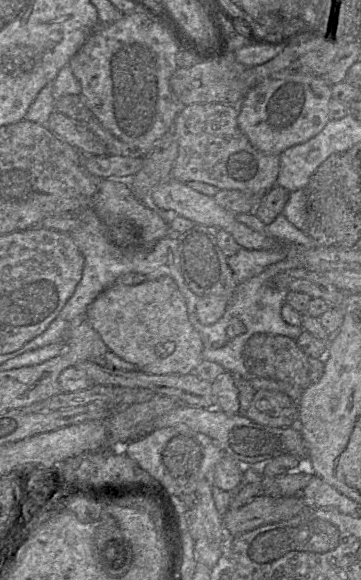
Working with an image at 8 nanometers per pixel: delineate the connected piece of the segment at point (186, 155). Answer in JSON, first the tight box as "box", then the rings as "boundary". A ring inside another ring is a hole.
{"box":[170,104,279,195],"boundary":[[[189,104],[182,106],[176,115],[172,132],[178,143],[170,178],[180,182],[199,181],[225,190],[238,190],[249,195],[265,195],[273,186],[279,173],[279,155],[255,149],[237,124],[237,106],[227,104]]]}

